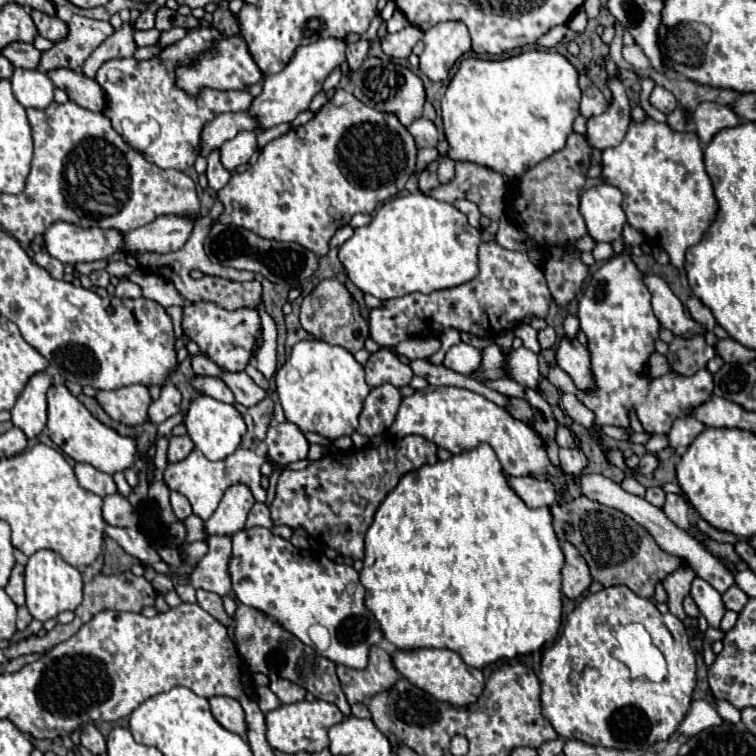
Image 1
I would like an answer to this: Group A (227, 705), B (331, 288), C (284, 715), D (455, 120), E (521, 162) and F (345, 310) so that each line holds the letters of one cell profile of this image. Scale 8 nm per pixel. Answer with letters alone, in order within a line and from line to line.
A
B F
C
D E

